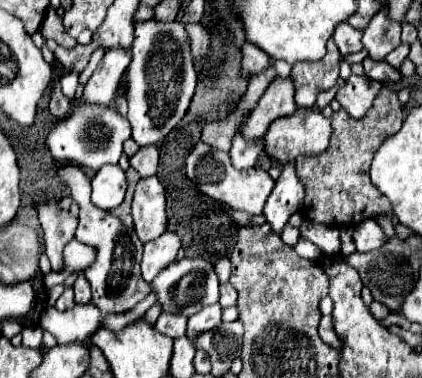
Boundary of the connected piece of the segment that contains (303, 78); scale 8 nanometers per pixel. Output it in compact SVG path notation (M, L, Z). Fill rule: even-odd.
M333 40L327 42L327 54L321 60L315 62L297 62L293 66L293 78L295 78L295 102L299 108L313 108L317 94L321 90L331 88L339 78L339 62L341 54Z

